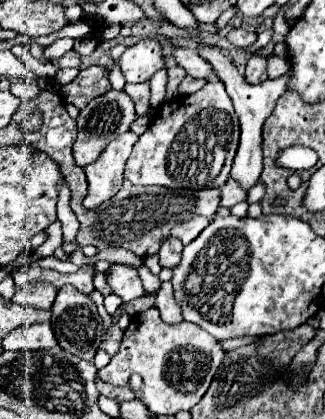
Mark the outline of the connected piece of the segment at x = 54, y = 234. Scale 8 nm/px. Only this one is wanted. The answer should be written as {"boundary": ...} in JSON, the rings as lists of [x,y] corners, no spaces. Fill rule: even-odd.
{"boundary":[[[58,220],[54,224],[50,224],[44,232],[48,234],[48,240],[40,248],[36,248],[34,252],[30,252],[26,256],[30,256],[30,258],[46,258],[46,256],[52,256],[52,252],[60,246],[60,242],[62,242],[62,228],[60,228]]]}

